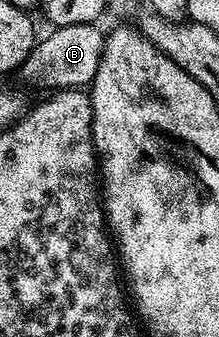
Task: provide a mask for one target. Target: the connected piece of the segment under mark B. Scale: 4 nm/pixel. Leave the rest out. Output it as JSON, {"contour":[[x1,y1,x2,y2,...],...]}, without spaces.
{"contour":[[94,23,55,26,48,38,40,37,23,61,21,75,24,84,31,90,47,90,43,92,77,90,90,85,103,54,105,36,99,28]]}

